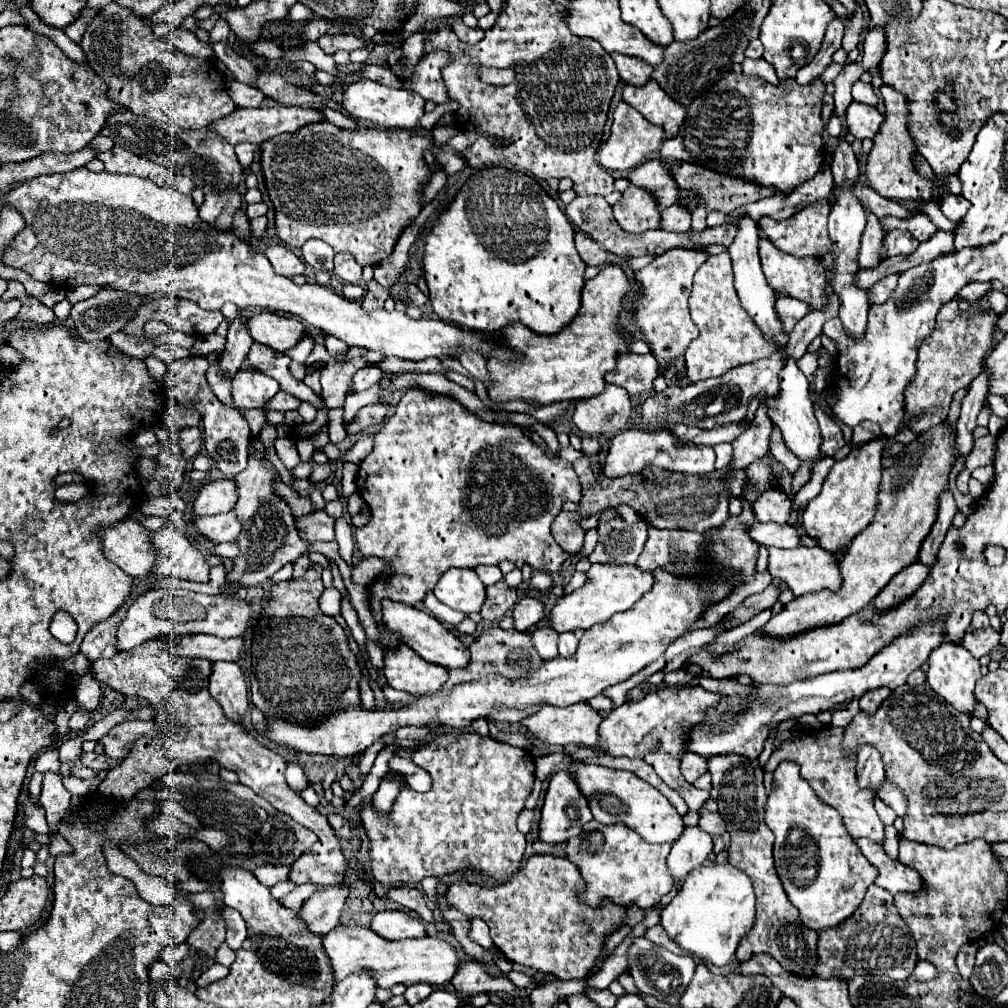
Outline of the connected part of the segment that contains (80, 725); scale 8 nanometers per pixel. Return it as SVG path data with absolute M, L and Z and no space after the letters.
M78 706L77 710L69 720L70 730L75 732L81 732L82 730L85 730L90 717L91 713L81 710Z

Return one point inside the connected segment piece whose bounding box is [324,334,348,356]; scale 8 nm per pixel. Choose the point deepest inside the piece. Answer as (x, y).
(334, 346)

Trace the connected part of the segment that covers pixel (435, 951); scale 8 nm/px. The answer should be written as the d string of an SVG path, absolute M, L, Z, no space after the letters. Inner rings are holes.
M336 926L324 936L324 948L330 956L336 980L344 980L348 974L358 972L360 968L370 968L378 976L380 988L392 988L394 984L416 984L426 982L432 986L448 984L460 968L458 950L442 938L422 936L414 940L384 940L370 928L346 928Z

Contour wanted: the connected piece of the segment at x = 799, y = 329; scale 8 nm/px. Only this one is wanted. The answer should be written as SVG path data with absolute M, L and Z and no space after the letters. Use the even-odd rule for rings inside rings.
M830 294L828 296L828 304L822 308L822 310L810 310L798 324L796 324L796 330L790 332L790 340L788 340L788 346L786 346L786 352L794 358L794 360L800 360L806 350L808 350L808 344L822 334L822 326L828 318L836 318L838 316L838 296L836 294Z

